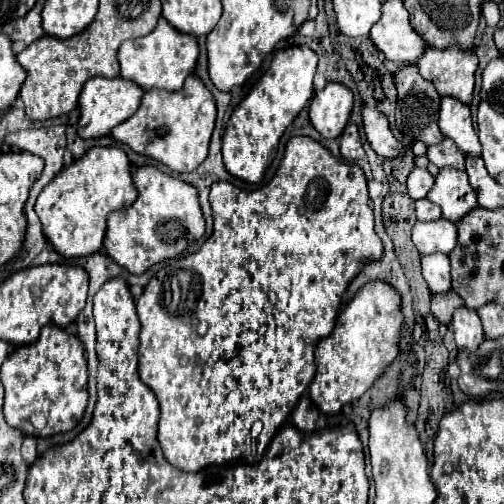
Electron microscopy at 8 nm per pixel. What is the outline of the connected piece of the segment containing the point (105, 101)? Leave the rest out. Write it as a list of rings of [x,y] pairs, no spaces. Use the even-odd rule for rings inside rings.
[[[94,77],[90,79],[82,93],[80,93],[80,121],[78,121],[78,135],[82,139],[88,137],[102,137],[108,135],[110,129],[126,119],[130,119],[140,101],[142,101],[142,87],[134,85],[132,81],[126,81],[122,77],[114,77],[114,79],[104,79],[104,77]]]

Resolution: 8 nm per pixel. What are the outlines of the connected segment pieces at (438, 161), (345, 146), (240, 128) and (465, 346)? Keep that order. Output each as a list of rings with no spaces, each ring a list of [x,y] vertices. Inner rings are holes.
[[[444,139],[442,143],[434,145],[434,147],[428,147],[426,151],[426,157],[430,159],[430,163],[434,163],[436,167],[444,169],[444,167],[452,167],[452,169],[464,169],[464,155],[458,153],[458,147],[450,141],[450,139]]]
[[[348,123],[344,133],[340,135],[340,153],[348,161],[358,161],[364,159],[364,147],[362,147],[362,137],[356,127],[356,123]]]
[[[298,45],[282,47],[272,55],[270,67],[260,77],[258,85],[250,91],[250,95],[234,109],[222,135],[224,167],[232,177],[248,183],[262,181],[268,165],[276,155],[276,147],[282,133],[312,97],[312,77],[316,71],[316,63],[316,53],[308,47]]]
[[[466,307],[456,309],[450,329],[454,331],[456,349],[462,351],[462,353],[478,351],[478,345],[484,341],[480,317],[472,309],[466,309]]]

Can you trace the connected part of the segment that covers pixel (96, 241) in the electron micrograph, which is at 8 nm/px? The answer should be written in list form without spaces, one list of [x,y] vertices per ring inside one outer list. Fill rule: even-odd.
[[[92,147],[42,189],[34,209],[52,247],[62,257],[82,257],[102,247],[108,213],[130,207],[134,201],[136,187],[132,183],[126,153],[116,147]]]

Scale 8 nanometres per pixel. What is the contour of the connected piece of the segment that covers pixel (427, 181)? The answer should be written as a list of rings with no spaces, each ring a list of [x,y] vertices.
[[[414,167],[414,171],[408,175],[408,195],[412,199],[426,199],[430,189],[434,187],[434,177],[420,167]]]

